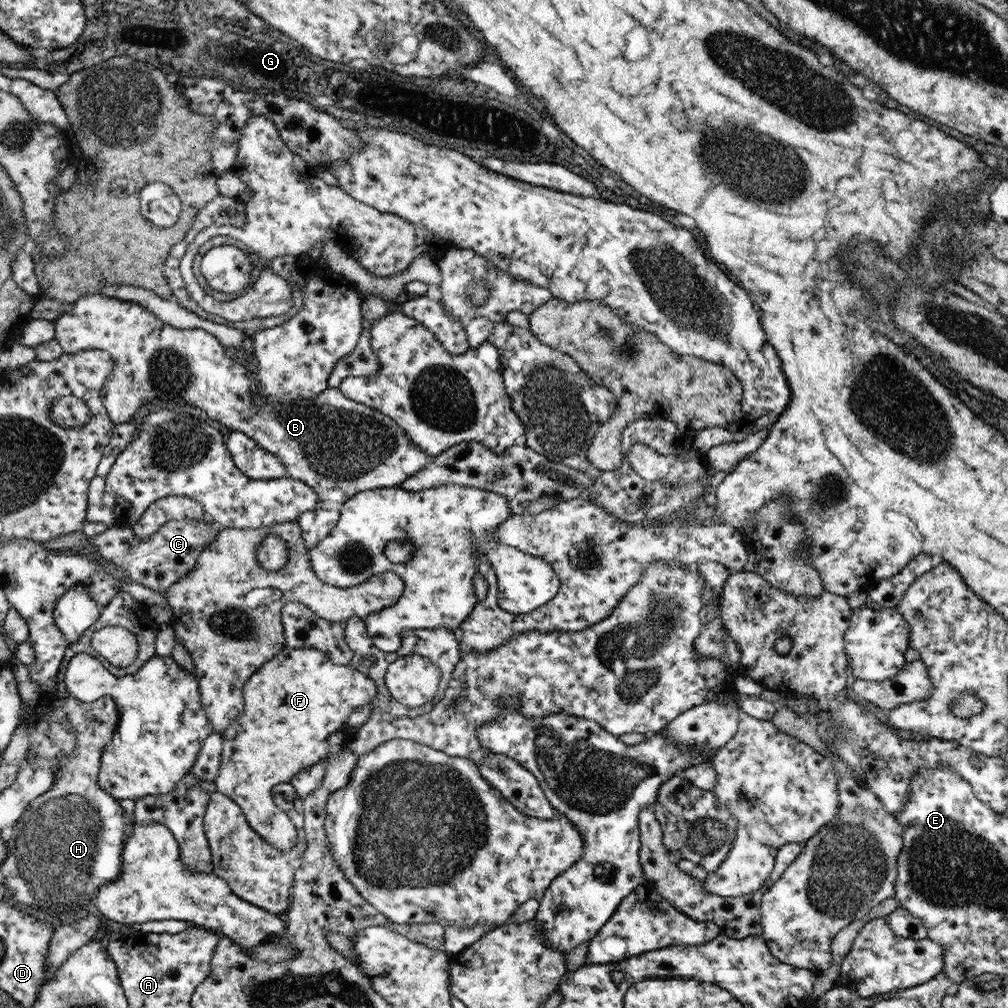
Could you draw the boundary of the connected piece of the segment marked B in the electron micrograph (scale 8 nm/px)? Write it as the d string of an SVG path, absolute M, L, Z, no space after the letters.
M92 294L90 296L83 296L82 299L76 300L74 304L56 320L56 340L60 343L64 353L78 353L80 351L91 351L92 349L98 349L104 352L111 353L111 356L115 358L115 369L111 372L110 379L107 380L106 385L102 388L101 396L103 405L107 408L107 413L110 414L112 422L114 424L122 424L131 422L134 414L136 414L146 398L160 398L160 396L174 396L174 398L184 398L190 405L194 405L199 409L206 411L208 418L216 420L218 424L222 424L228 429L232 429L233 432L244 432L248 437L256 442L256 445L267 449L268 452L274 453L283 463L287 466L288 477L294 480L303 481L304 484L310 485L315 489L317 496L320 500L320 507L323 509L340 510L343 507L343 502L347 502L352 499L359 492L367 491L375 488L384 487L398 487L404 480L410 478L416 472L422 470L428 463L432 463L434 456L428 456L424 450L416 448L411 444L411 441L406 437L403 429L392 420L389 416L377 412L375 409L369 408L367 405L359 404L358 401L351 400L350 397L344 396L340 388L327 388L323 394L318 397L313 397L311 400L300 400L297 403L272 405L269 401L266 401L263 397L260 397L257 393L252 394L252 382L250 378L246 376L245 368L241 365L238 366L236 360L230 354L220 341L213 334L202 328L188 328L188 330L174 328L174 326L167 324L166 321L160 320L151 310L144 308L143 305L134 301L120 301L114 297L107 297L106 295Z

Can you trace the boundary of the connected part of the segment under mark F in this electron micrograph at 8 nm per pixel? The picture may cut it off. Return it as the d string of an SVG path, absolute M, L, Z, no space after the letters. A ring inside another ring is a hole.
M284 648L274 659L264 663L244 685L244 710L236 722L230 723L223 737L222 762L215 784L218 792L231 797L243 808L251 827L264 841L281 852L291 852L299 842L299 832L291 817L274 801L274 787L290 783L300 771L319 763L332 751L328 740L332 734L346 729L348 718L356 708L370 704L376 696L376 681L350 665L336 665L327 654L314 648Z

